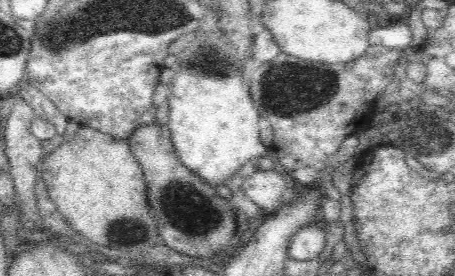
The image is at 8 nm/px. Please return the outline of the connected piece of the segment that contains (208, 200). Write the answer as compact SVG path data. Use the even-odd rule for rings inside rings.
M158 121L150 124L139 124L134 132L127 138L129 147L137 162L140 164L145 182L146 194L149 204L149 213L156 223L159 235L165 245L175 251L184 253L192 258L214 257L232 238L236 230L236 216L226 198L220 198L216 188L210 186L196 173L186 169L179 160L176 149L172 144L169 126Z

